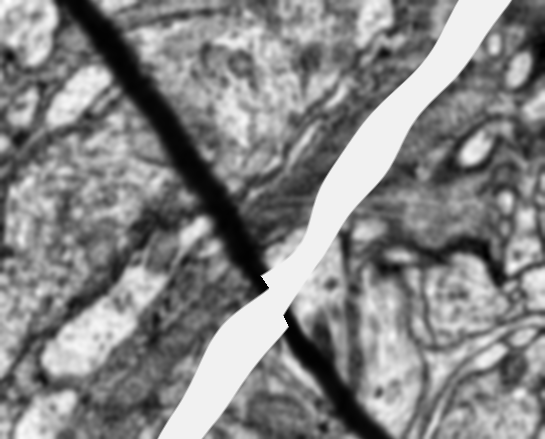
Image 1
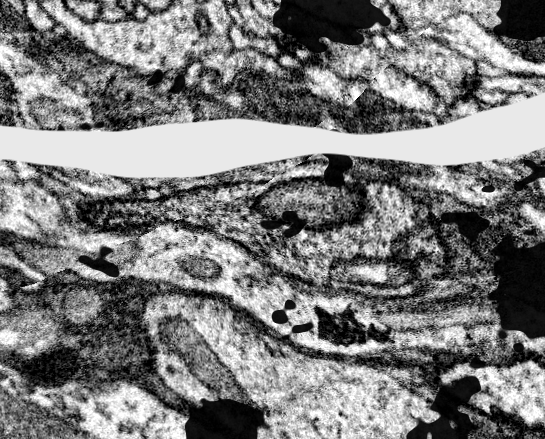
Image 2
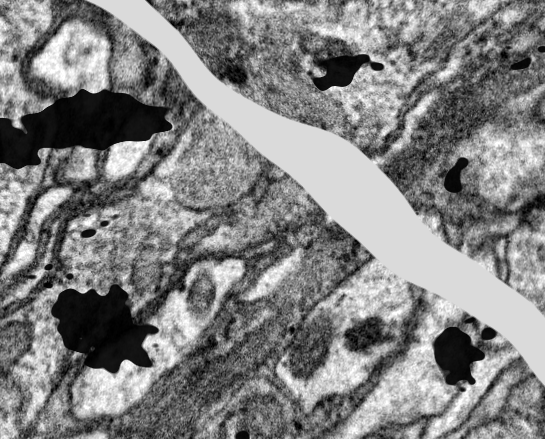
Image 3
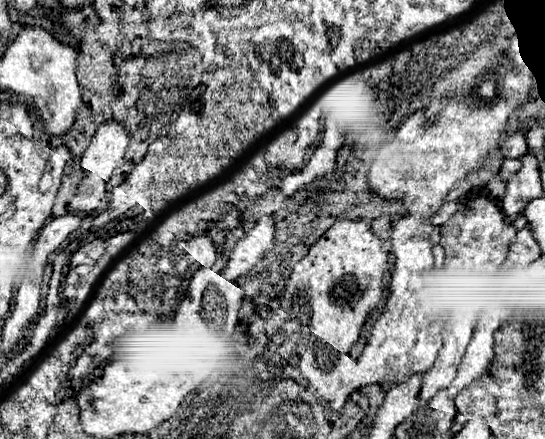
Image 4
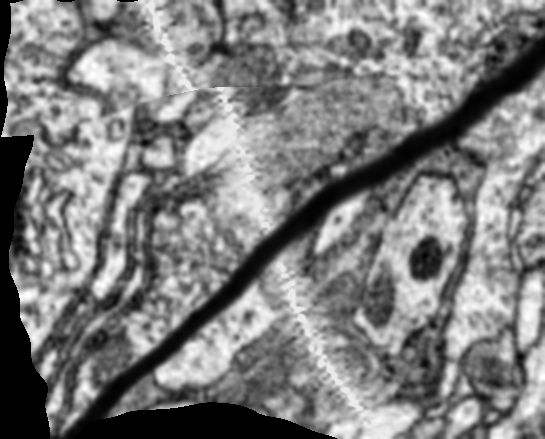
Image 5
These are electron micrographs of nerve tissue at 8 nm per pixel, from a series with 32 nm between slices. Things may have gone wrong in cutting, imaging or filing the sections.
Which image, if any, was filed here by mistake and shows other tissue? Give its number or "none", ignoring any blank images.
2

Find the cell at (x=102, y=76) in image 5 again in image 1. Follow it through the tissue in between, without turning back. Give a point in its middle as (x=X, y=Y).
(x=25, y=18)

